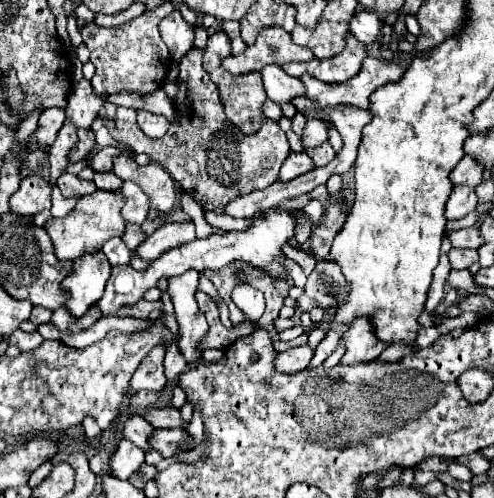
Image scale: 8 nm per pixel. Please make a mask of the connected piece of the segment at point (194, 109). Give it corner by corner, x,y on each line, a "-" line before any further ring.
190,49
180,61
178,91
172,99
176,119
164,137
152,139
142,133
136,123
136,111
120,107
116,113
116,125
112,137
118,143
128,145
134,153
146,153
152,161
158,161
180,187
184,187
204,211
224,209
228,201
238,195
264,189
278,181
278,169
290,155
290,143
278,121
266,119
256,135
242,135
238,127
226,123
224,107
218,95
218,87
210,81
202,67
202,49

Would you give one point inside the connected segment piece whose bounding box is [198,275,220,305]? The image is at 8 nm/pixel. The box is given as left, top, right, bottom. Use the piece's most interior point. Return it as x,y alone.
205,285

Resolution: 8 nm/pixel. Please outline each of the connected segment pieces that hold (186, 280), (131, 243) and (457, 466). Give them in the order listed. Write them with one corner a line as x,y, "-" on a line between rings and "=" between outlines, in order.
188,271
186,275
174,277
170,279
170,285
168,285
168,293
172,297
174,313
182,335
182,339
178,341
178,347
188,365
194,365
202,359
202,339
210,331
210,325
206,323
206,317
200,313
194,299
196,285
198,285
196,271
=
132,223
126,225
126,231
124,231
124,235
122,235
122,241
126,243
128,249
134,251
134,249
144,241
144,239
146,239
146,235
140,231
138,225
132,225
=
452,461
448,467
448,473
455,479
469,482
472,479
471,471
463,464

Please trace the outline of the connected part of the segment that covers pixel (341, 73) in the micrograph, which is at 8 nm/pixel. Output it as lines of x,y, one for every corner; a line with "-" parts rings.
346,35
346,49
330,59
312,59
308,63
288,63
282,65
282,69
288,75
302,77
312,75
324,83
344,83
346,79
352,79
362,69
362,59
366,59
366,45
358,43
354,35

